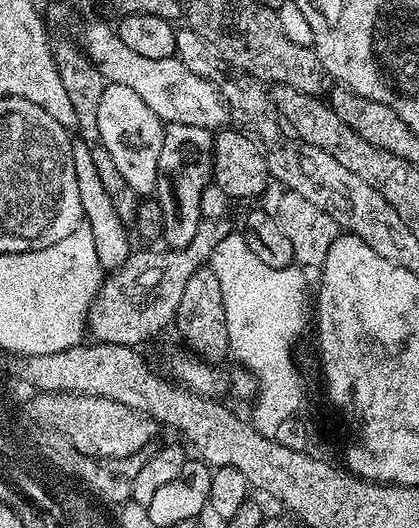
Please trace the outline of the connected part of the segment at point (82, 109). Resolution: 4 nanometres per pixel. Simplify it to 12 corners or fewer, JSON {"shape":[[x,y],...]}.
{"shape":[[56,41],[52,58],[105,193],[125,223],[141,198],[98,135],[102,71],[79,44]]}

